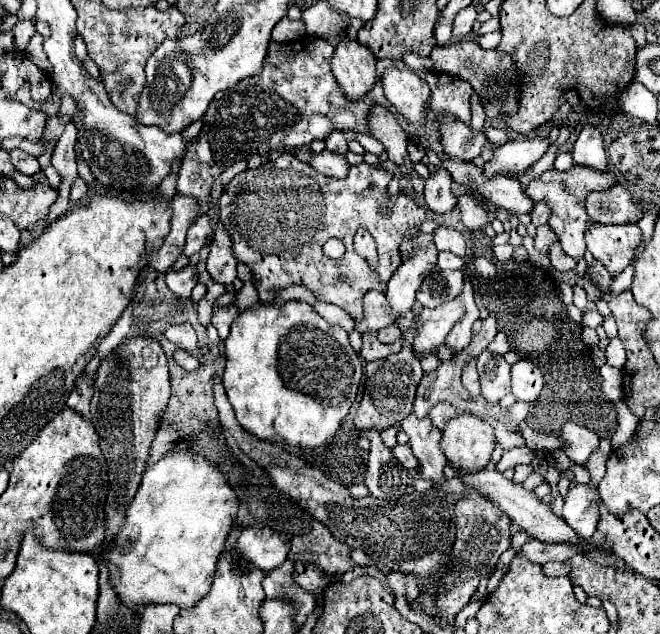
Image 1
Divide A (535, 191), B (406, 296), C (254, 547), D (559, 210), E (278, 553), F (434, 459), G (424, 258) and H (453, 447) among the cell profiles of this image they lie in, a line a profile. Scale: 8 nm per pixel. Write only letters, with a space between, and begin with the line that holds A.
A D
B G
C E
F
H

